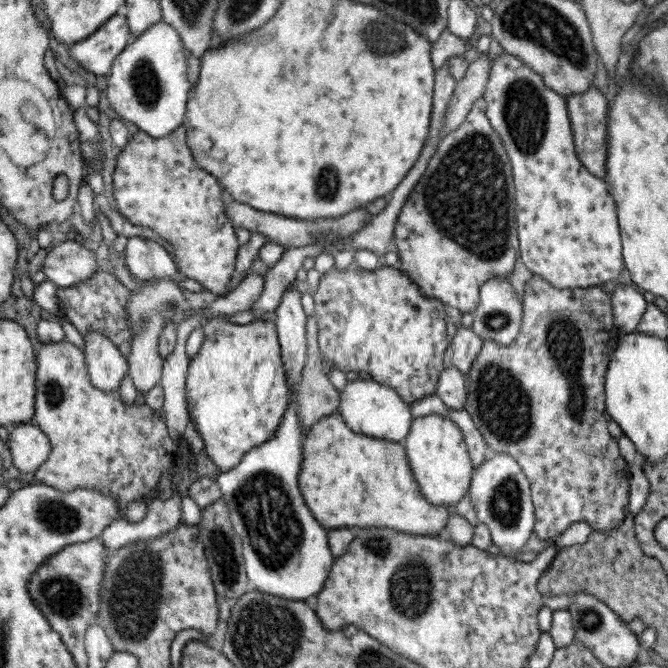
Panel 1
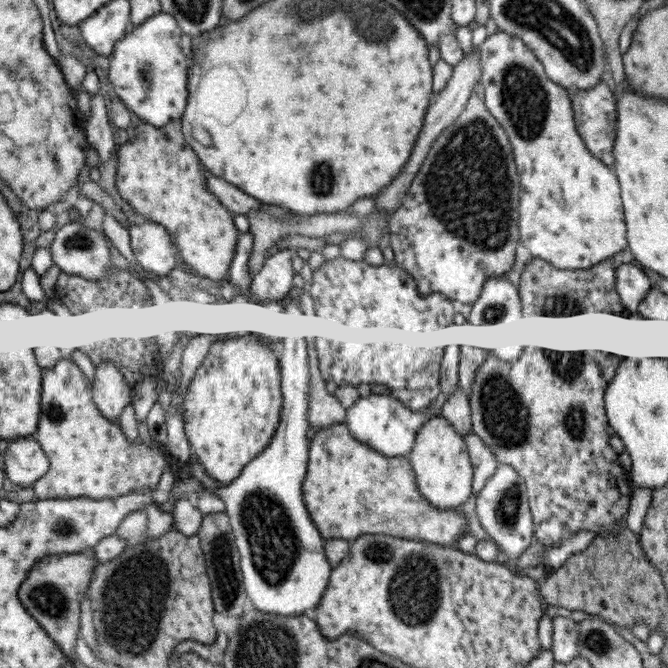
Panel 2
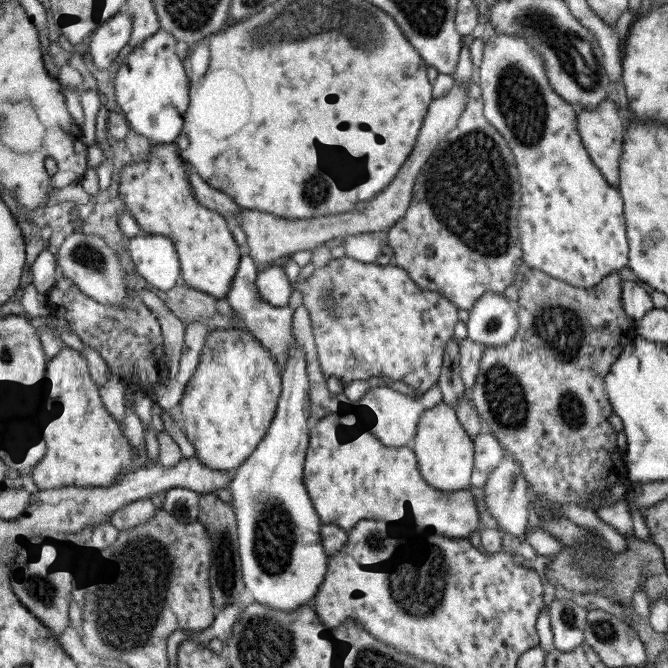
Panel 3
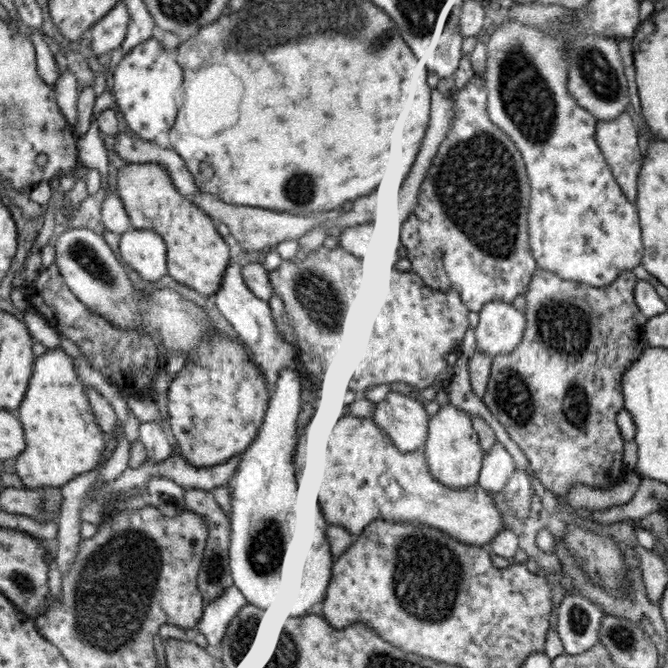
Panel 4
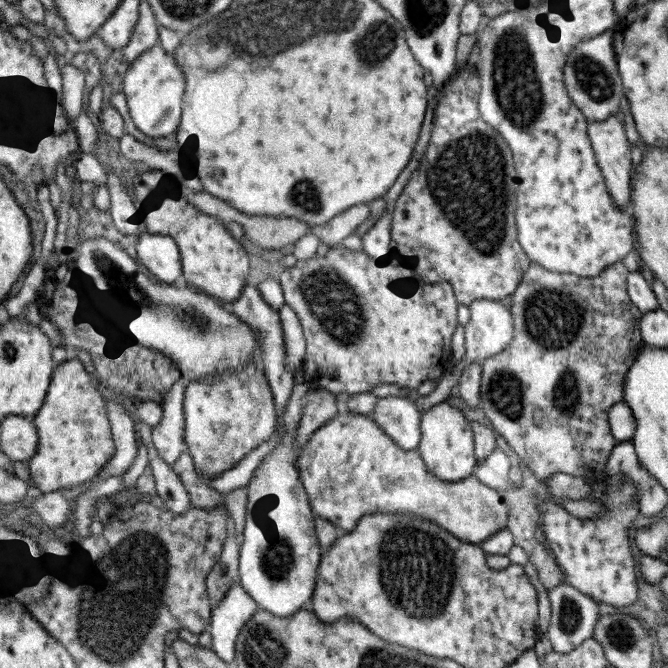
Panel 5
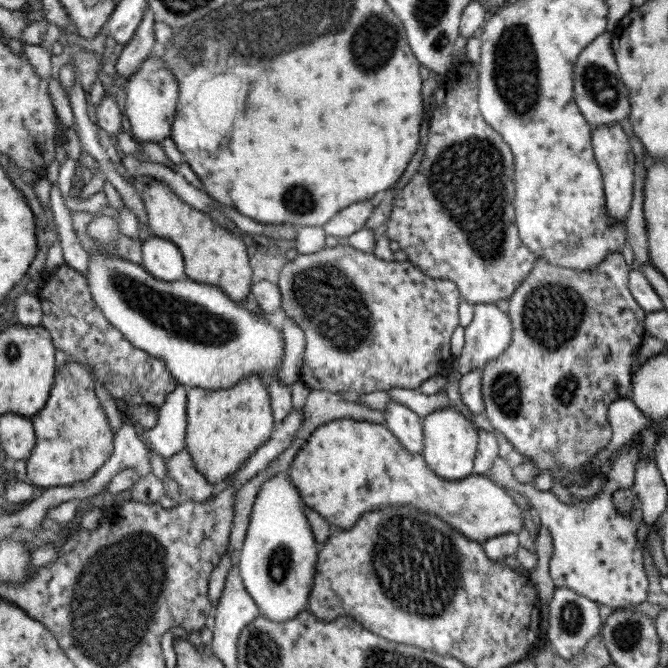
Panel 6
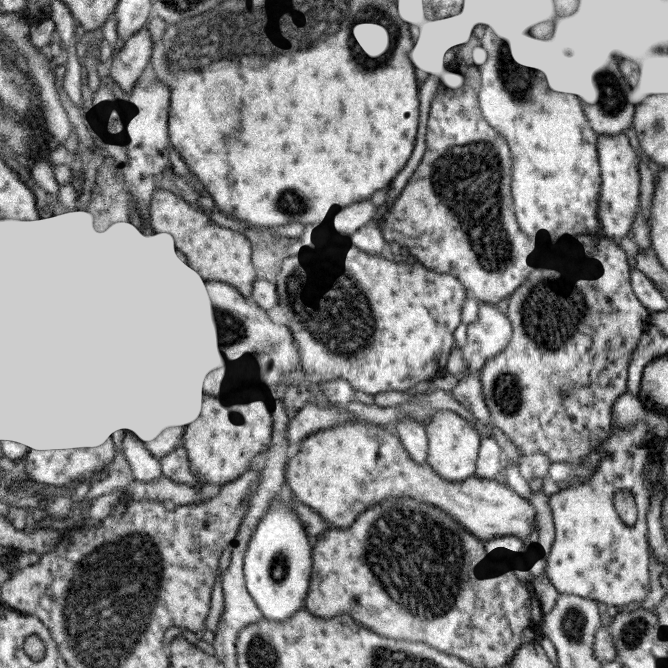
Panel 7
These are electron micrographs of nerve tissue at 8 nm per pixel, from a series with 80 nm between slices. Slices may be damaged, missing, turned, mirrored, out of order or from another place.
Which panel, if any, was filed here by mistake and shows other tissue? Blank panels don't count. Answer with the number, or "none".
none

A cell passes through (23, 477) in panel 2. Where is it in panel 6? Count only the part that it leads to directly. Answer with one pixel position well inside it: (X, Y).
(16, 437)

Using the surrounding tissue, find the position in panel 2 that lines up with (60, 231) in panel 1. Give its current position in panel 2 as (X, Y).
(60, 218)

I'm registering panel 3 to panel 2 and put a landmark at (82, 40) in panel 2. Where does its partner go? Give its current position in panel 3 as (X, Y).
(82, 58)

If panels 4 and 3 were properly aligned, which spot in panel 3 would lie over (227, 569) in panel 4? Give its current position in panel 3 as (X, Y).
(237, 572)

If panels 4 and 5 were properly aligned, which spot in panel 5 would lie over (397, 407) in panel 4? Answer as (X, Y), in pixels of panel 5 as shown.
(388, 404)

